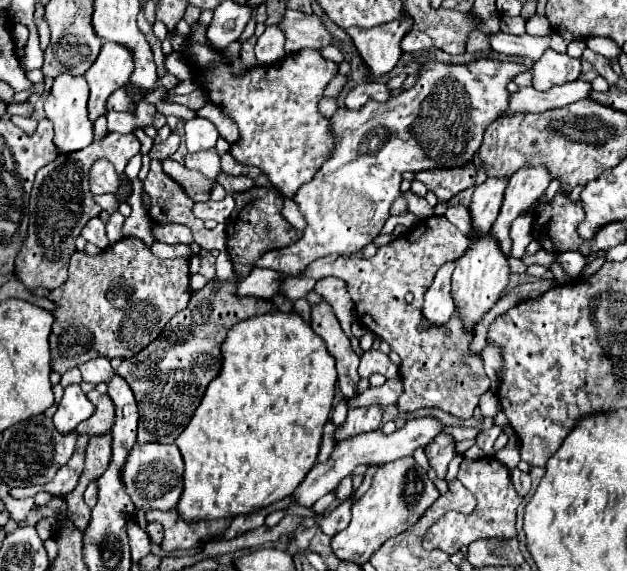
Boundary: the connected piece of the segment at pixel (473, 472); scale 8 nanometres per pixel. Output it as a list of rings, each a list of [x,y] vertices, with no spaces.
[[[483,457],[477,461],[465,459],[461,463],[457,479],[475,495],[477,507],[469,515],[461,515],[455,511],[445,514],[445,517],[441,517],[435,525],[429,527],[429,531],[423,537],[423,547],[425,549],[441,549],[441,551],[453,555],[463,545],[469,545],[477,539],[489,539],[489,537],[515,539],[517,537],[515,511],[517,511],[517,505],[521,503],[521,497],[513,489],[509,469],[493,457]]]

